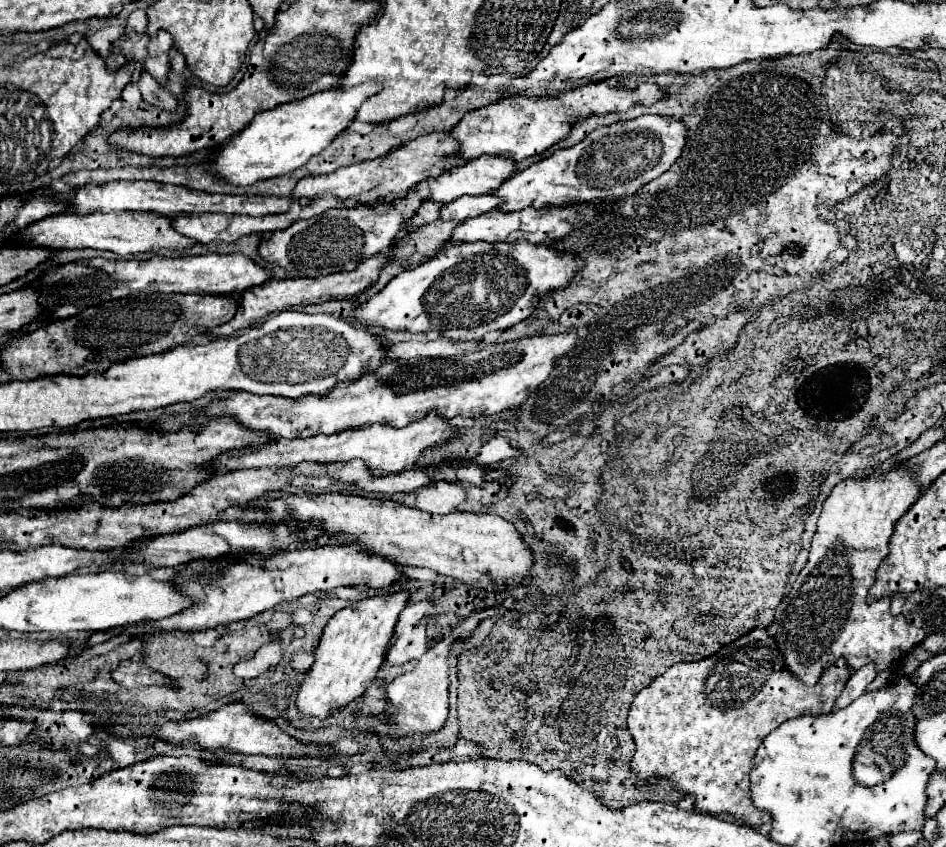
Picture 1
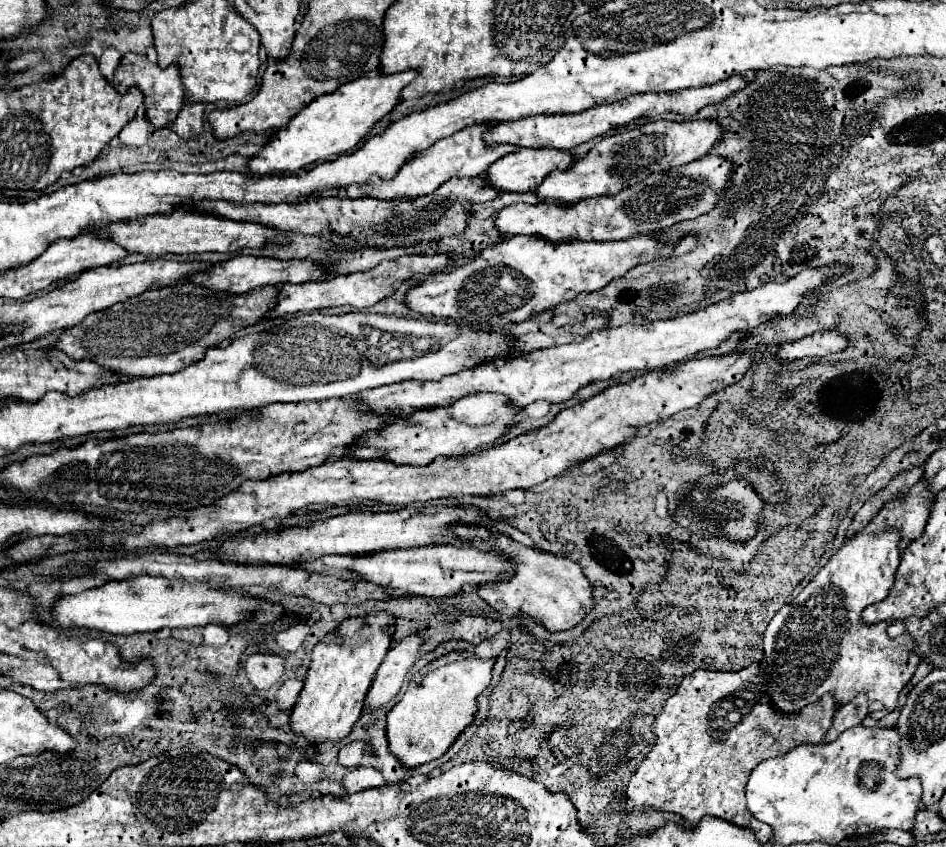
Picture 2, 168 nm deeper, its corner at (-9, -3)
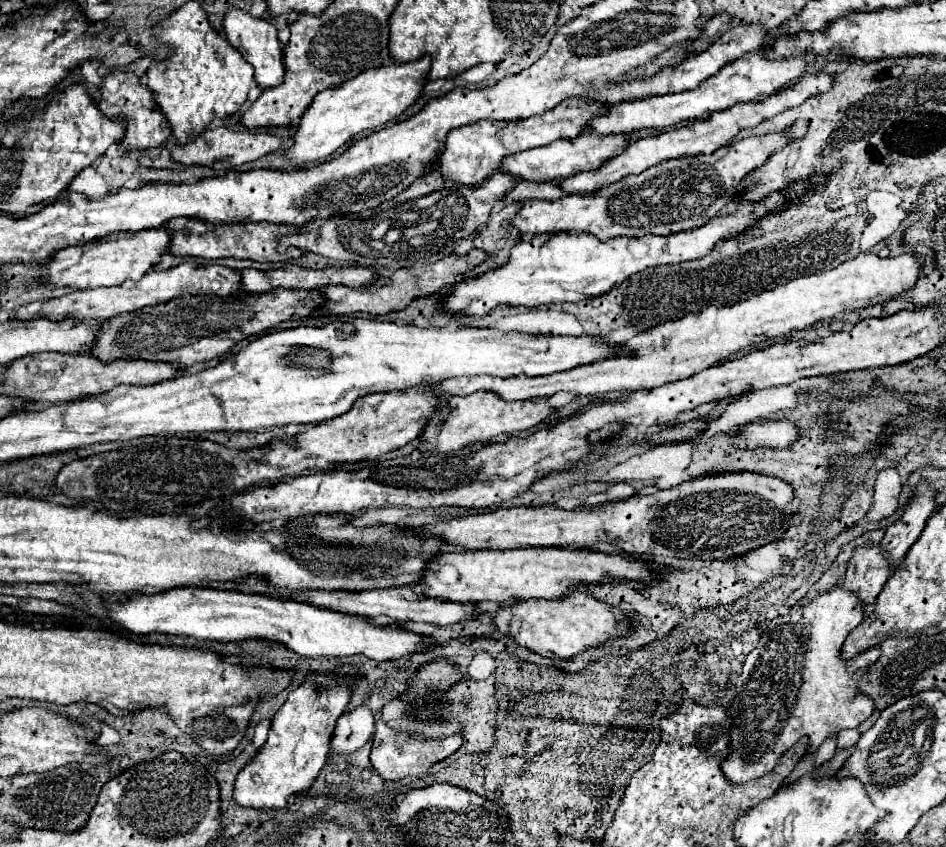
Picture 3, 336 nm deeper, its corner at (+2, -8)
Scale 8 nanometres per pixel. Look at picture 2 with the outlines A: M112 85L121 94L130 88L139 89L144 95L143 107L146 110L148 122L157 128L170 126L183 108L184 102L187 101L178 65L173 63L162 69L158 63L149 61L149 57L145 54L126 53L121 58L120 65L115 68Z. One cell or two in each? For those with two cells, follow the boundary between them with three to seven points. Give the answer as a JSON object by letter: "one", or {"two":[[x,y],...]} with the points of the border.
{"A":"one"}

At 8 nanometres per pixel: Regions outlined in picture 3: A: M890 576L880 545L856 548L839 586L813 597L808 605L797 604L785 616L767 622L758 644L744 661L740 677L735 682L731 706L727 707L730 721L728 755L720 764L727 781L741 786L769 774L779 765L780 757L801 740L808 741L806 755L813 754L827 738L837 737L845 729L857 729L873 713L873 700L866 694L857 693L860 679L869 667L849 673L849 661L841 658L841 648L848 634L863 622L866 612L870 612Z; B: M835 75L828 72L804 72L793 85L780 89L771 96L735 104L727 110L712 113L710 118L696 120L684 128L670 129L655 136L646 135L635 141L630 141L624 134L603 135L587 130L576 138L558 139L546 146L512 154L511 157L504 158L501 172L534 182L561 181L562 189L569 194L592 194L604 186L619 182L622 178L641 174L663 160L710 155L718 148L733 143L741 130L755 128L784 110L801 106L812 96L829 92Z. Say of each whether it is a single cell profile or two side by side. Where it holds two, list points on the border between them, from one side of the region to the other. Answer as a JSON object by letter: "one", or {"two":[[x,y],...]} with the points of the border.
{"A":{"two":[[839,584],[849,589],[866,611]]},"B":{"two":[[631,142],[621,153],[611,157],[595,169],[579,171],[560,180]]}}

